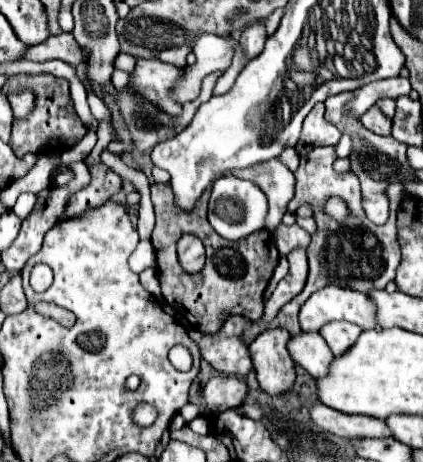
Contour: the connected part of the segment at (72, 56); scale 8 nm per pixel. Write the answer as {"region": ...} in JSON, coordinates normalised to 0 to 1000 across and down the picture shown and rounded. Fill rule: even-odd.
{"region":[[[149,69],[139,78],[116,78],[106,91],[69,100],[69,108],[50,126],[78,130],[78,134],[149,130],[149,134],[158,134],[168,143],[206,134],[201,108],[191,108],[191,100],[177,91],[168,69]]]}

